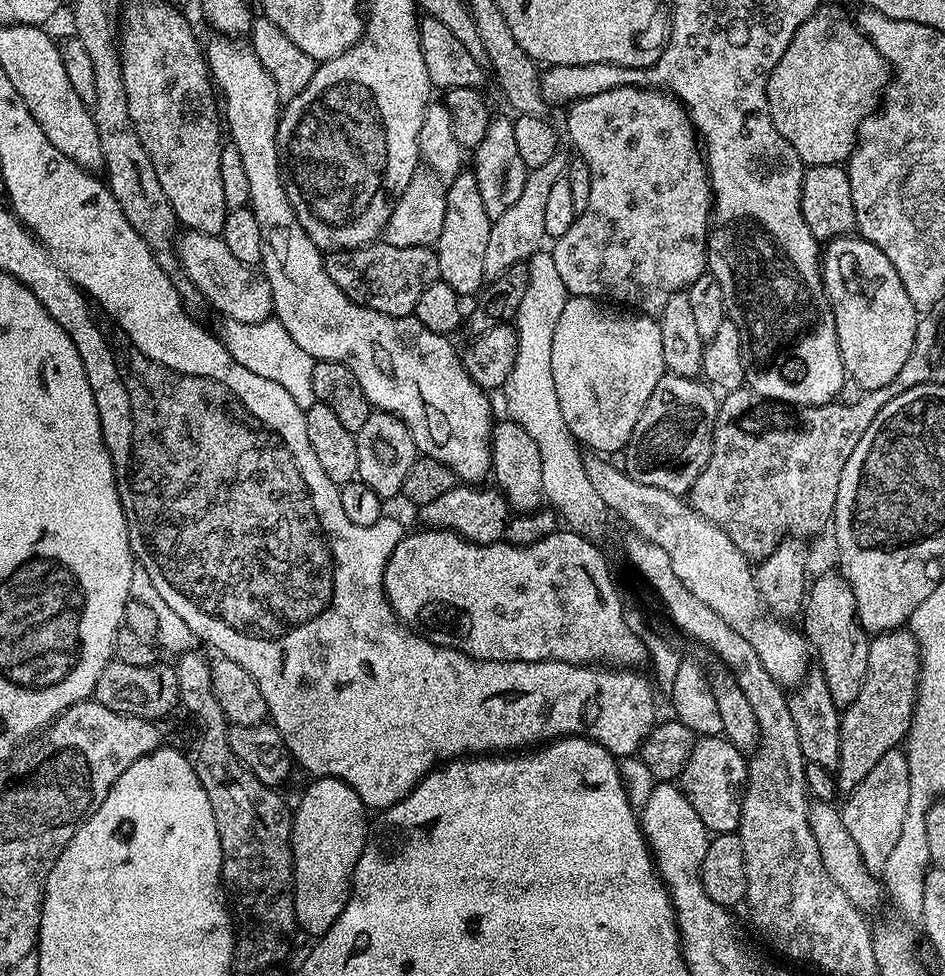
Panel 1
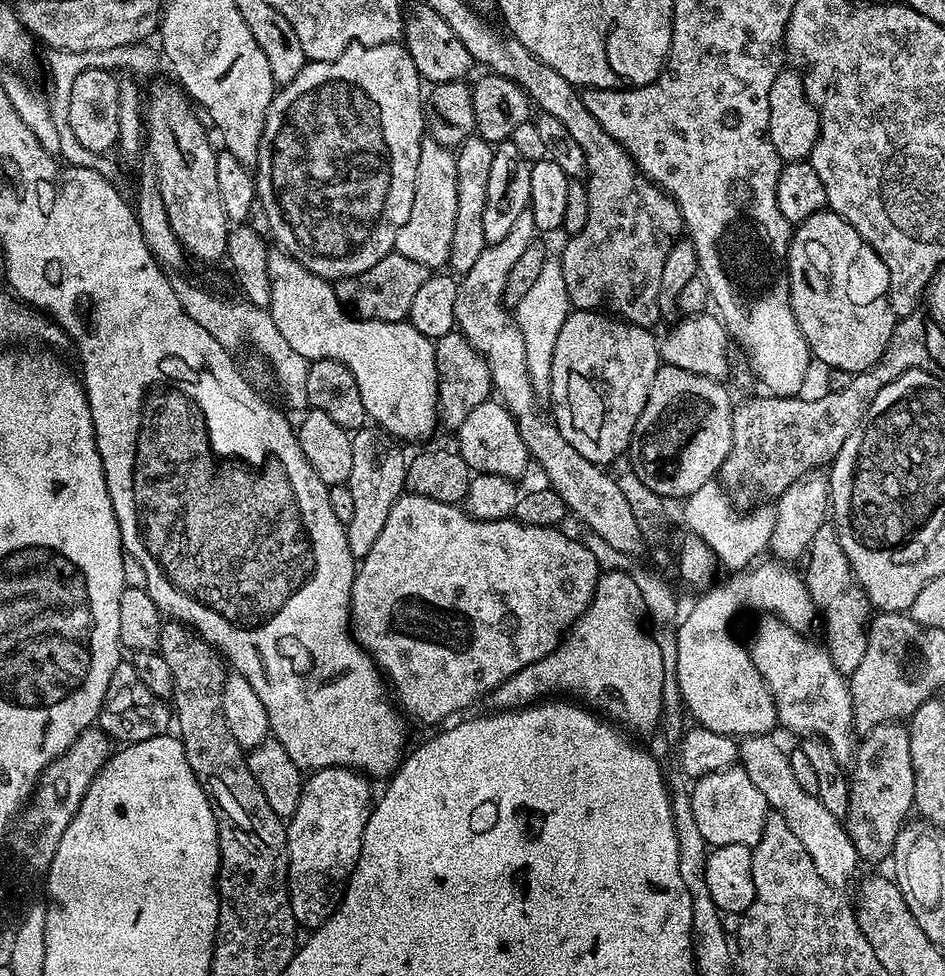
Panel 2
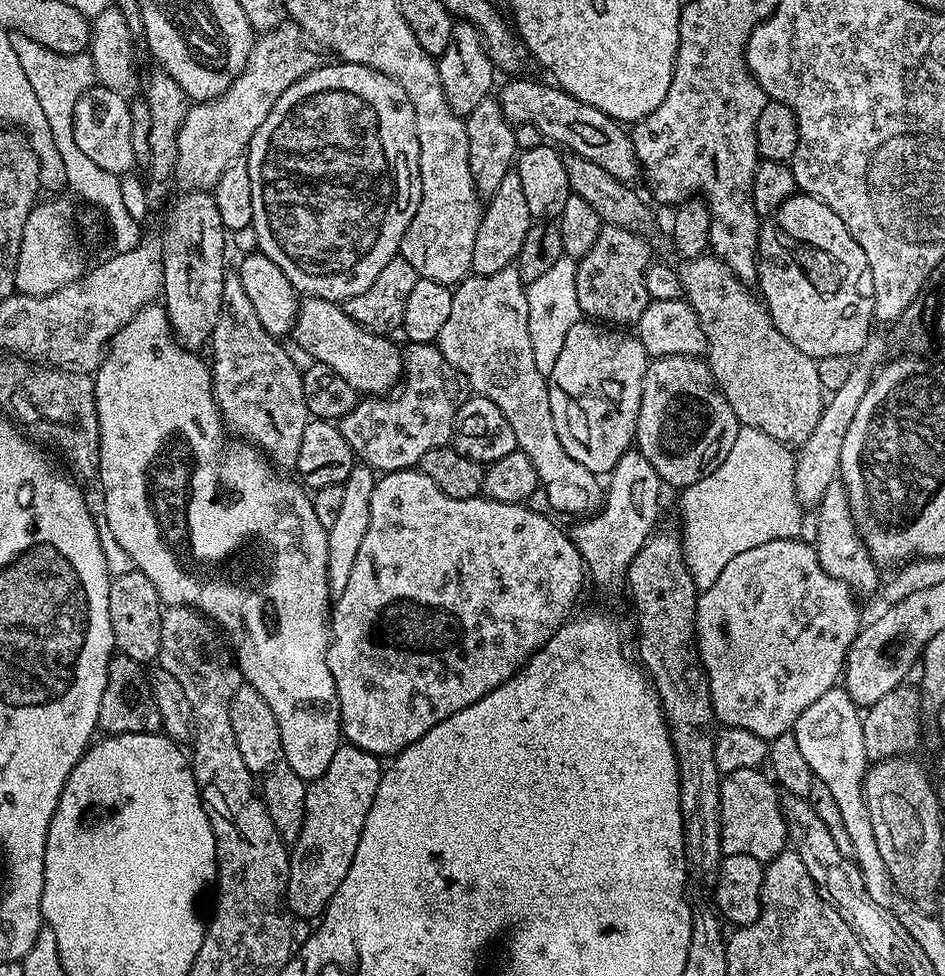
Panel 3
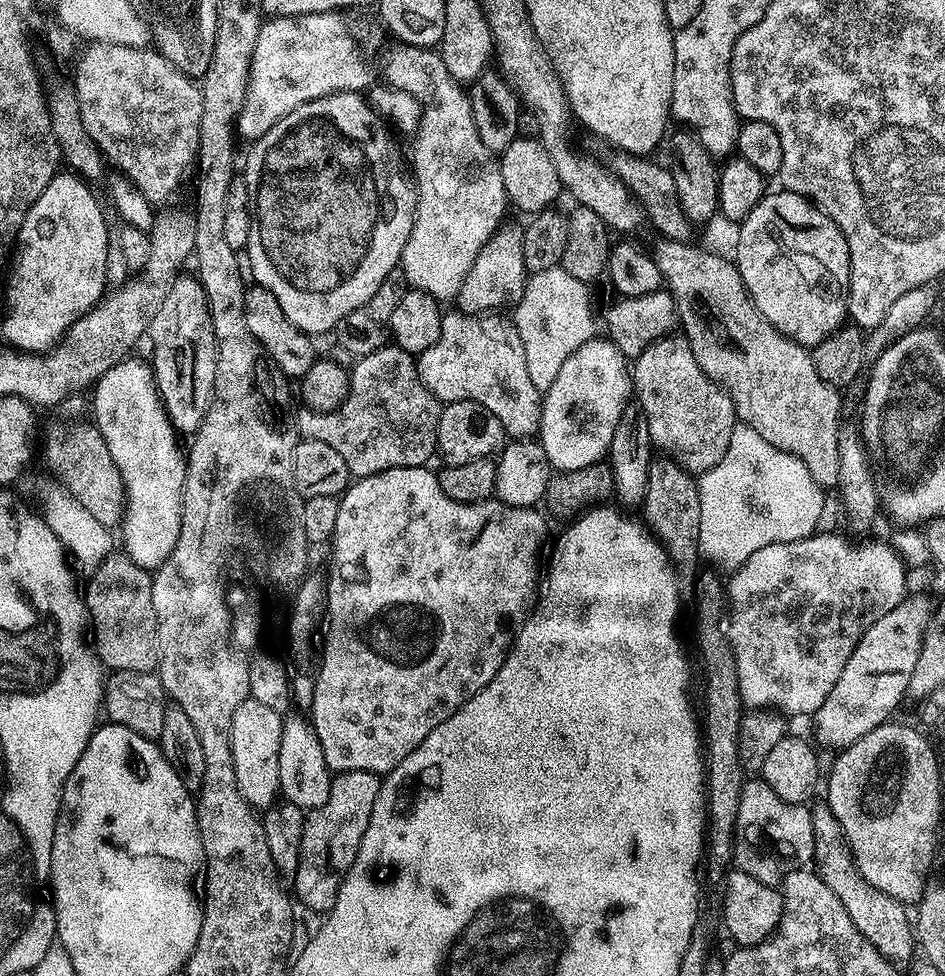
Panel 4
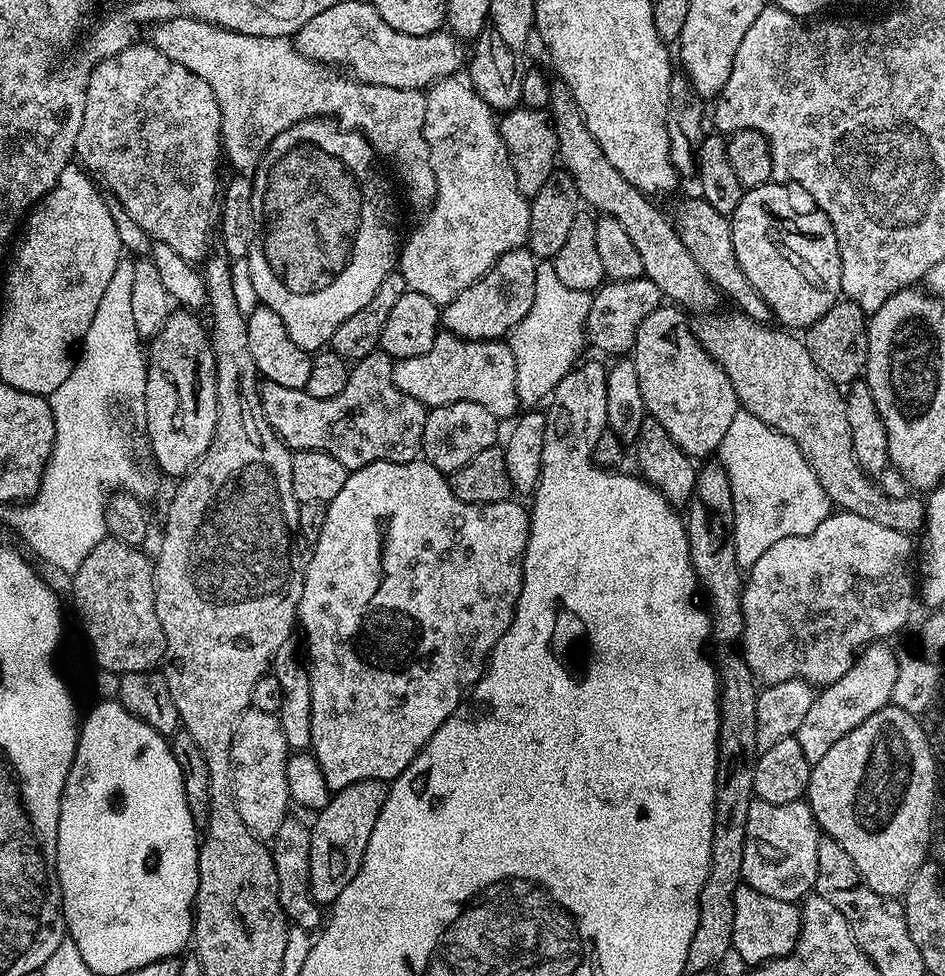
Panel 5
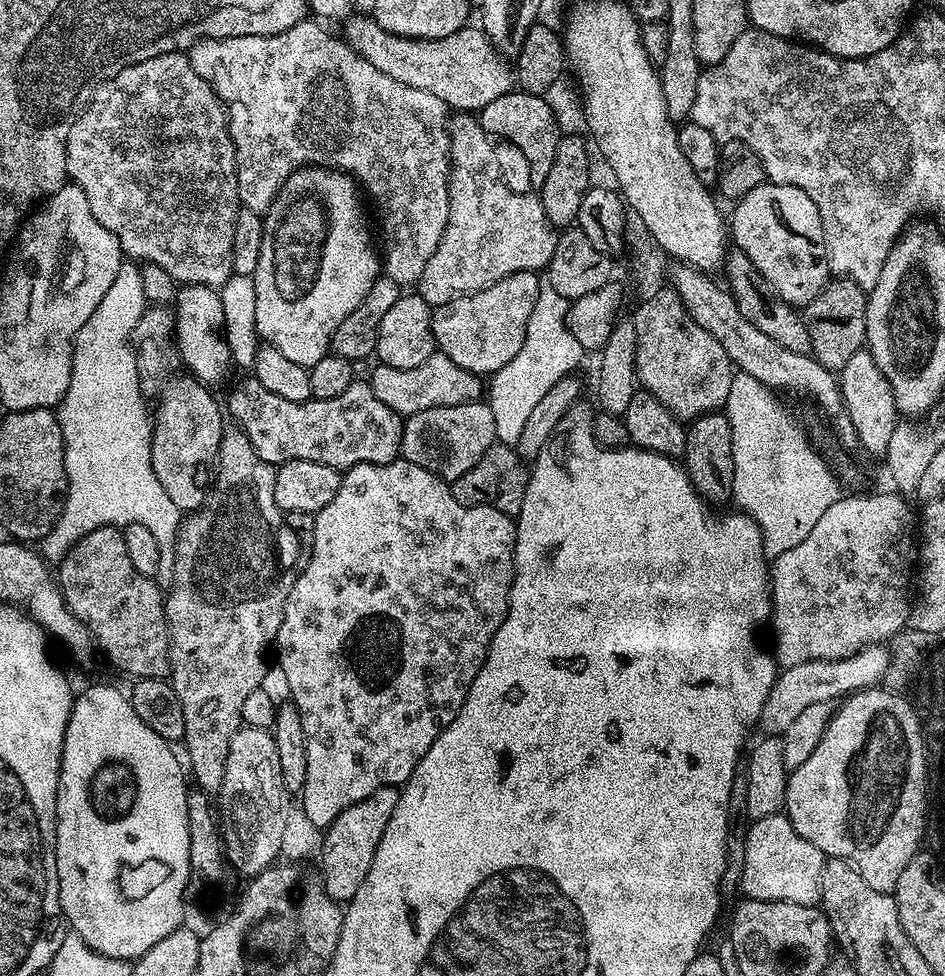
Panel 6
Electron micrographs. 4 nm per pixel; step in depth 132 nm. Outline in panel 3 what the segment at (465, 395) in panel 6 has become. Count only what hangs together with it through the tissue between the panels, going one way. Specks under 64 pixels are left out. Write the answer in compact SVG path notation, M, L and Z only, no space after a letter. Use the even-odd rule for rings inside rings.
M509 266L498 274L469 274L455 285L450 314L442 326L438 347L444 360L468 381L477 396L490 398L510 422L516 447L534 462L540 487L544 488L552 512L565 512L571 518L584 518L600 511L605 489L597 473L574 462L558 442L554 414L550 414L548 381L534 366L534 349L530 347L528 325L528 289L520 281L518 270Z

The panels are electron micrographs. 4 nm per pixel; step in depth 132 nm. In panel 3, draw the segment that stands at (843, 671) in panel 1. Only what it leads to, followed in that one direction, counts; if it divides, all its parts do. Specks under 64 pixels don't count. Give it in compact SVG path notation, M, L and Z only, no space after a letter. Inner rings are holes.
M837 478L834 482L830 482L826 494L822 494L822 502L815 509L814 515L816 515L814 547L822 570L826 570L830 578L838 578L842 581L847 588L851 588L856 593L857 597L874 595L879 588L882 588L882 580L880 584L882 568L873 559L870 550L866 550L858 534L856 523L850 514L850 498L846 498L846 490L841 480Z

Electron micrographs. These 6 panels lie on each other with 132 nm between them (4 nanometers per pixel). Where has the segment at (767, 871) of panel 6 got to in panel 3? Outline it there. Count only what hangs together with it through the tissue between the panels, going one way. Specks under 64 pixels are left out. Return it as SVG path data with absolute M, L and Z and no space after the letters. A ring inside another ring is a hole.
M760 768L734 770L721 779L721 850L724 856L750 854L762 862L773 860L785 851L788 824L780 809L781 793Z

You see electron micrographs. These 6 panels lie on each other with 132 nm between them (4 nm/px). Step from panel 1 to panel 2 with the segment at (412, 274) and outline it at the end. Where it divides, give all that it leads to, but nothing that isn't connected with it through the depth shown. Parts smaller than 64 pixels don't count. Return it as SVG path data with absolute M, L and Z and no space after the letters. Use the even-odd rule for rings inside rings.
M393 250L386 258L382 258L382 262L374 262L370 270L362 270L362 274L335 281L334 287L345 312L349 316L355 316L357 320L407 321L414 297L429 275L429 268L422 266L422 262L414 262Z

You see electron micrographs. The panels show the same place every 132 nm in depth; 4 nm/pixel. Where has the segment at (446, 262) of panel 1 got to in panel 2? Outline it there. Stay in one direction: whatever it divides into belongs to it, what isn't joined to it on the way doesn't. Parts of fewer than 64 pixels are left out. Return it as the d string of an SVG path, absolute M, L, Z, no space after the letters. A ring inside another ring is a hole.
M473 134L463 140L455 149L455 154L458 166L458 211L454 218L454 239L450 244L447 267L453 273L463 274L474 267L482 250L488 247L482 213L486 210L486 186L490 182L490 166L494 163L494 145Z

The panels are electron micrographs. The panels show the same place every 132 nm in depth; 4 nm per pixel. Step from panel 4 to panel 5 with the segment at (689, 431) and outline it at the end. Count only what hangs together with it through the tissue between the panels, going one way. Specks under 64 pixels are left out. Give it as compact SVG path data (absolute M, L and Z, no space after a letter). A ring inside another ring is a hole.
M676 306L656 308L654 314L638 326L630 358L638 370L645 413L662 425L687 456L699 458L711 452L713 455L719 449L730 422L734 422L738 401L730 378L726 378L722 366L702 350L687 318Z

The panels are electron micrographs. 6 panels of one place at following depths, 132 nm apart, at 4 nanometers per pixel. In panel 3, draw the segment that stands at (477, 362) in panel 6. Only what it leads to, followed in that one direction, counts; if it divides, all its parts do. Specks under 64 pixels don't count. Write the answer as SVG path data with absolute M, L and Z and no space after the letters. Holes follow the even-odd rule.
M513 170L502 178L498 190L486 201L486 207L480 214L478 234L474 238L474 254L472 255L472 272L477 276L498 274L498 270L509 267L522 250L522 242L526 239L526 230L533 226L533 218L526 202L522 182Z

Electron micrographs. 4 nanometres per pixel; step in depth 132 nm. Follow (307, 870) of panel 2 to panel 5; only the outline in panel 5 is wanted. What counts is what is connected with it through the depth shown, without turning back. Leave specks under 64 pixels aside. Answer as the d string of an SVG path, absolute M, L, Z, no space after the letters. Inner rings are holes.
M382 780L354 782L341 792L332 792L328 805L315 813L316 821L310 824L310 894L317 904L331 906L338 894L350 886L350 878L358 874L358 866L362 866L362 854L366 854L366 842L370 842L370 830L374 830L374 822L378 822L378 814L386 802L388 790L389 785Z

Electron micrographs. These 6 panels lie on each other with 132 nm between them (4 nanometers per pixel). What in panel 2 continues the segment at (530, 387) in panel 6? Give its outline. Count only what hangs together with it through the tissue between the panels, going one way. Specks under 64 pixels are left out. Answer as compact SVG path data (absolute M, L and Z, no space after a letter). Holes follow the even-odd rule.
M549 258L546 266L542 266L542 271L538 273L538 279L532 283L529 292L514 309L516 325L518 330L522 330L522 342L526 342L526 370L538 394L551 393L554 346L558 343L558 333L561 332L562 322L566 322L569 311L566 278L562 278L562 266L559 259Z

